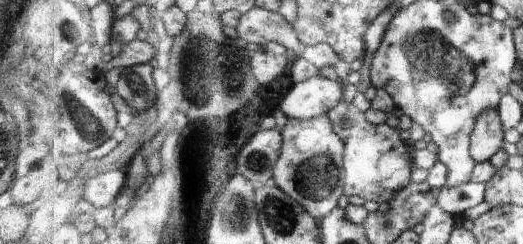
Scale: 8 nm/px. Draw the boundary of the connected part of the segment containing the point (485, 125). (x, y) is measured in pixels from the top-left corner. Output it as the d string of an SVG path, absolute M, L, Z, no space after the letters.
M487 111L478 117L472 138L472 154L478 164L491 161L504 148L505 132L497 111Z

